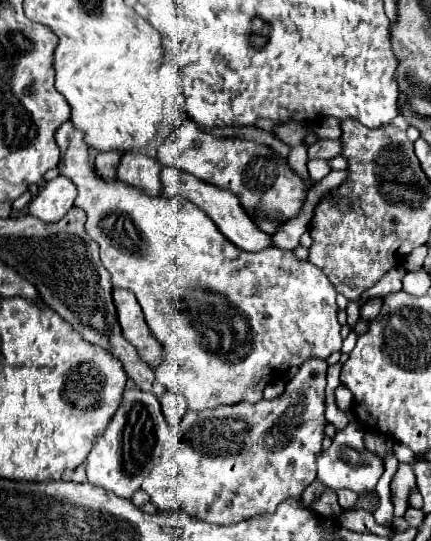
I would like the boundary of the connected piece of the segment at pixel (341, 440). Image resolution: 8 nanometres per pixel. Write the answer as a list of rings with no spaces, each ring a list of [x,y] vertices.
[[[350,423],[342,431],[336,431],[336,437],[332,439],[332,447],[324,449],[316,455],[318,463],[318,479],[332,489],[354,489],[356,493],[362,493],[366,489],[374,489],[384,467],[382,461],[374,453],[368,453],[362,443],[362,431],[356,423]]]

